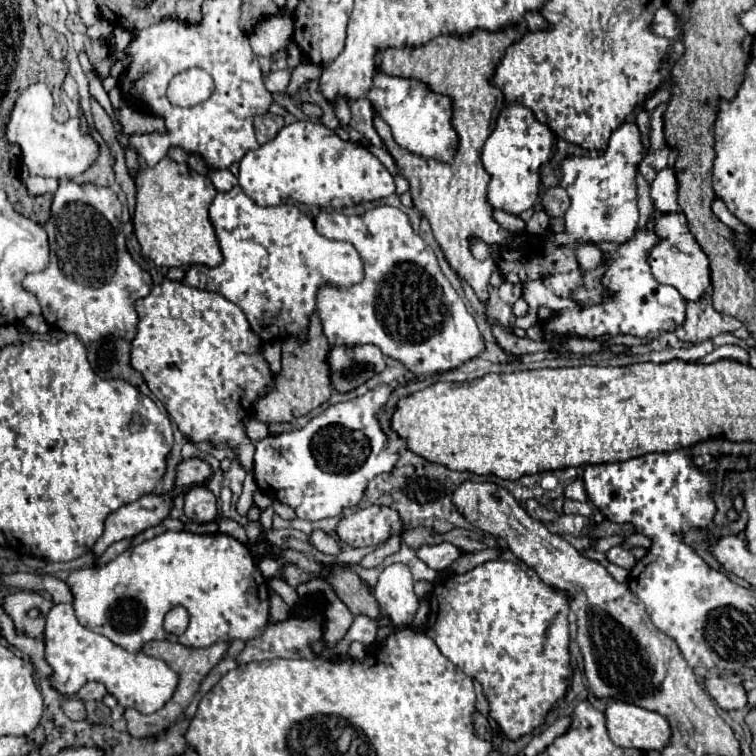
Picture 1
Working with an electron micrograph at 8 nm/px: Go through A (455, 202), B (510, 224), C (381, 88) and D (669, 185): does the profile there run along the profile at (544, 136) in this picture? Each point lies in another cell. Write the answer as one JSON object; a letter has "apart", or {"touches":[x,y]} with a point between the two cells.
{"A":{"touches":[482,161]},"B":{"touches":[506,211]},"C":"apart","D":"apart"}

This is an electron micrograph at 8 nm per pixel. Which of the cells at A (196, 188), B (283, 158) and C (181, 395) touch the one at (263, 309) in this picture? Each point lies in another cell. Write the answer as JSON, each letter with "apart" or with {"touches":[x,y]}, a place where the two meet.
{"A":{"touches":[216,238]},"B":{"touches":[259,204]},"C":{"touches":[234,304]}}

